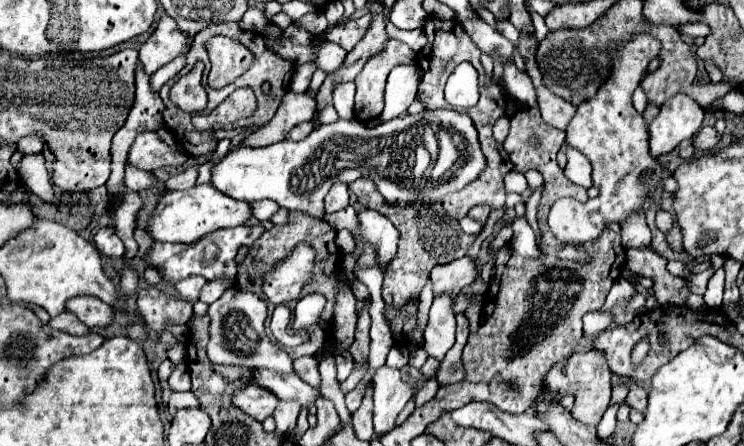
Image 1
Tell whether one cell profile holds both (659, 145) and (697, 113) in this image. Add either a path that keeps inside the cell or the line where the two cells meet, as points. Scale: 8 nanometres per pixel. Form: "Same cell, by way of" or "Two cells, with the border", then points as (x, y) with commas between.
Same cell, by way of (667, 141)

